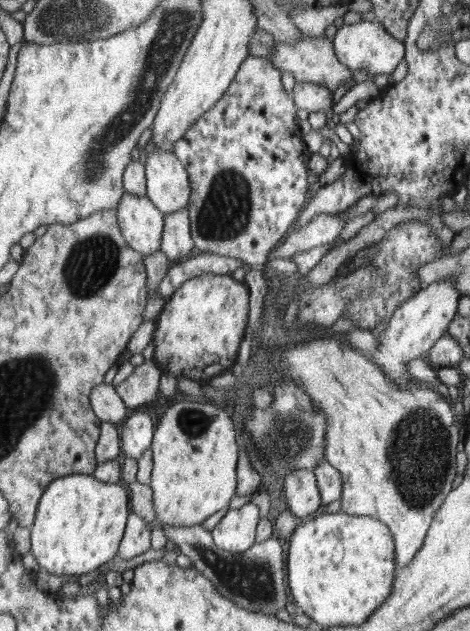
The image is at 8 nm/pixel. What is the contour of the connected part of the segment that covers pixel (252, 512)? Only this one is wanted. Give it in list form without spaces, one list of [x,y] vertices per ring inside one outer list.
[[[253,503],[227,511],[212,530],[216,546],[235,556],[251,550],[257,536],[257,520],[259,510]]]

